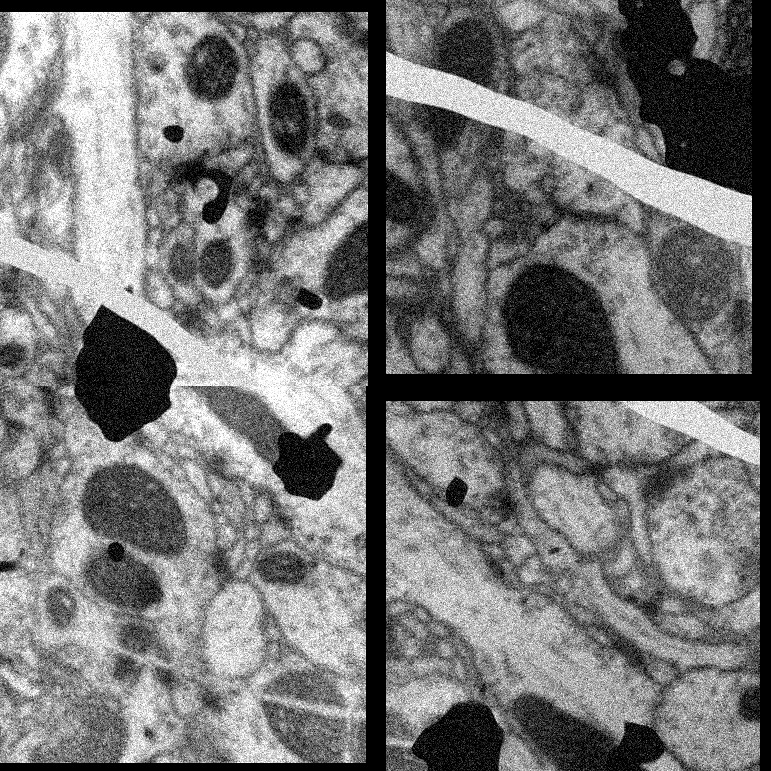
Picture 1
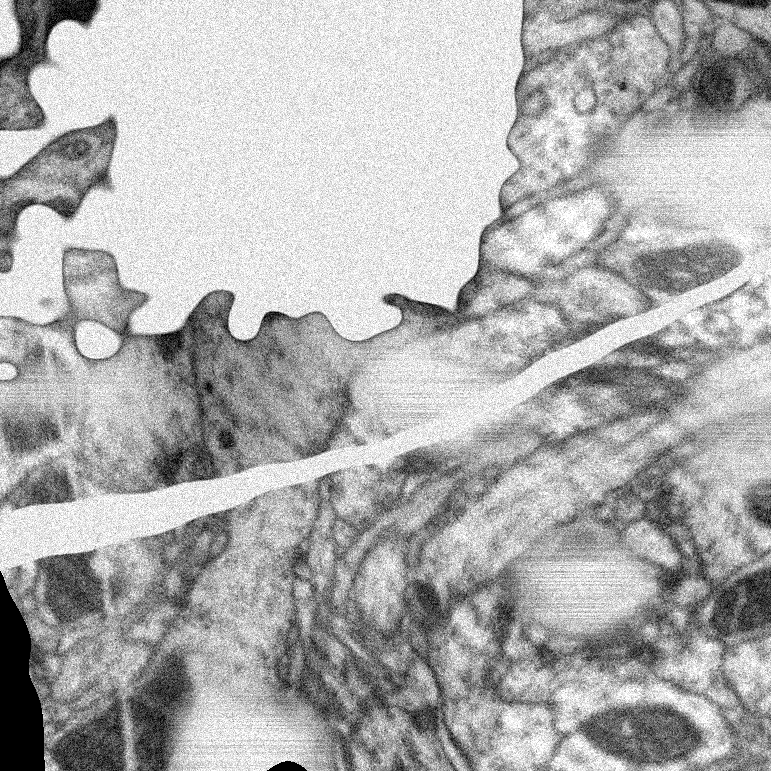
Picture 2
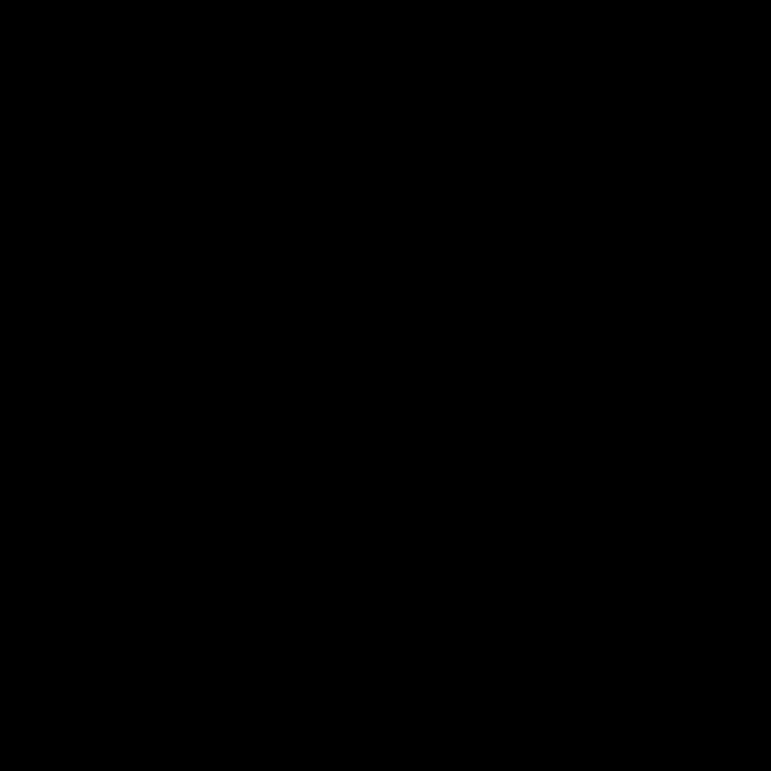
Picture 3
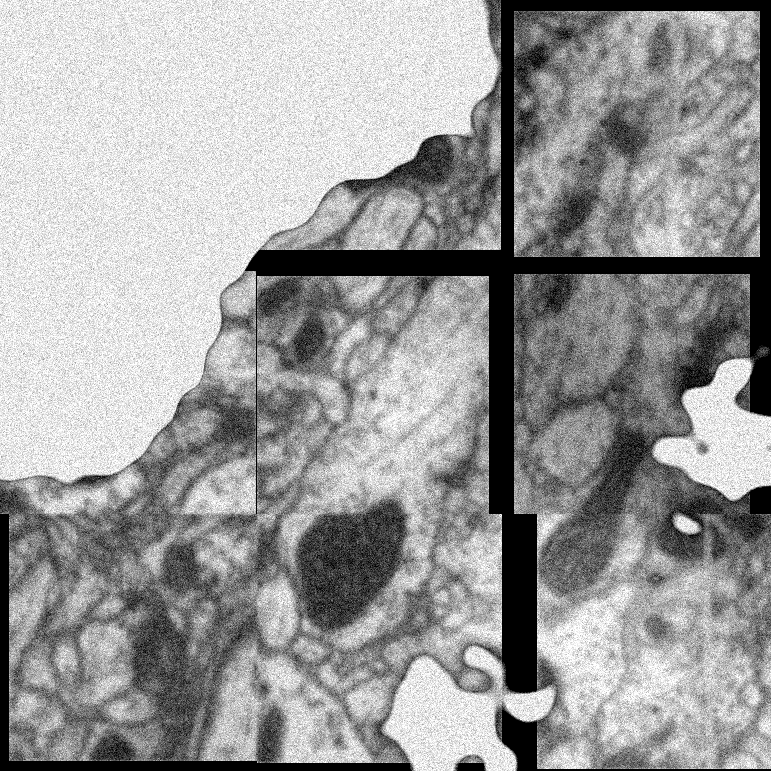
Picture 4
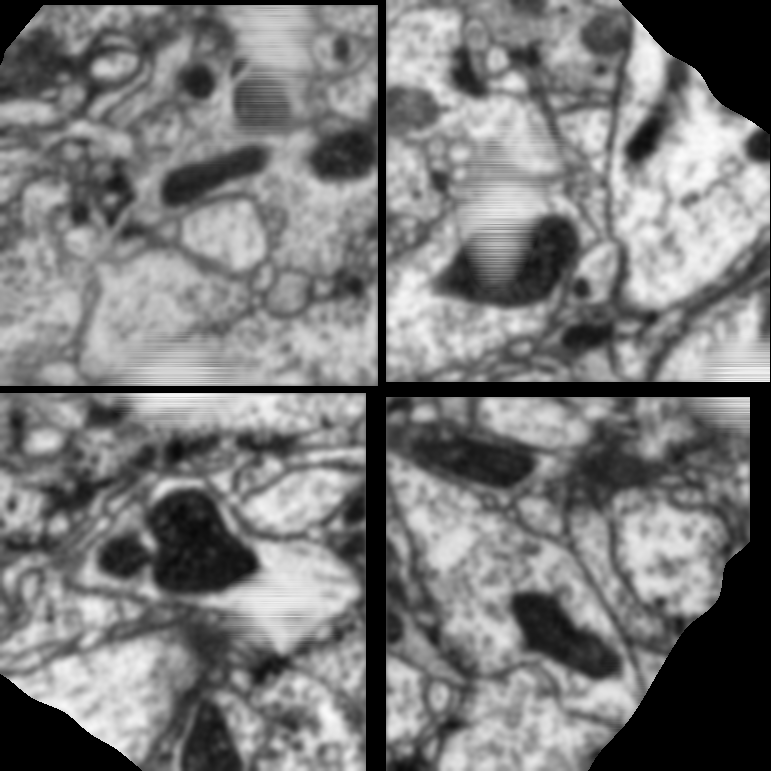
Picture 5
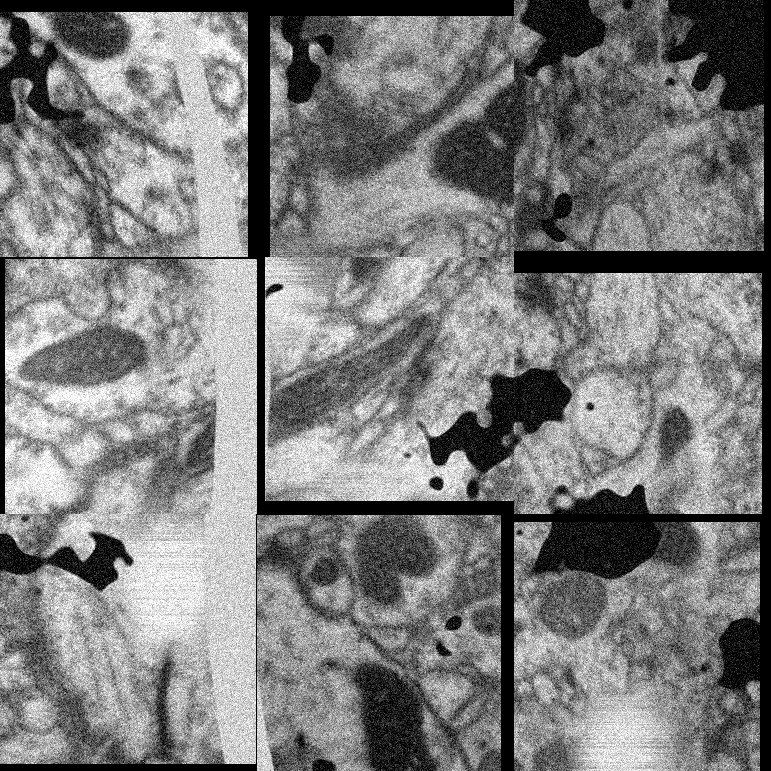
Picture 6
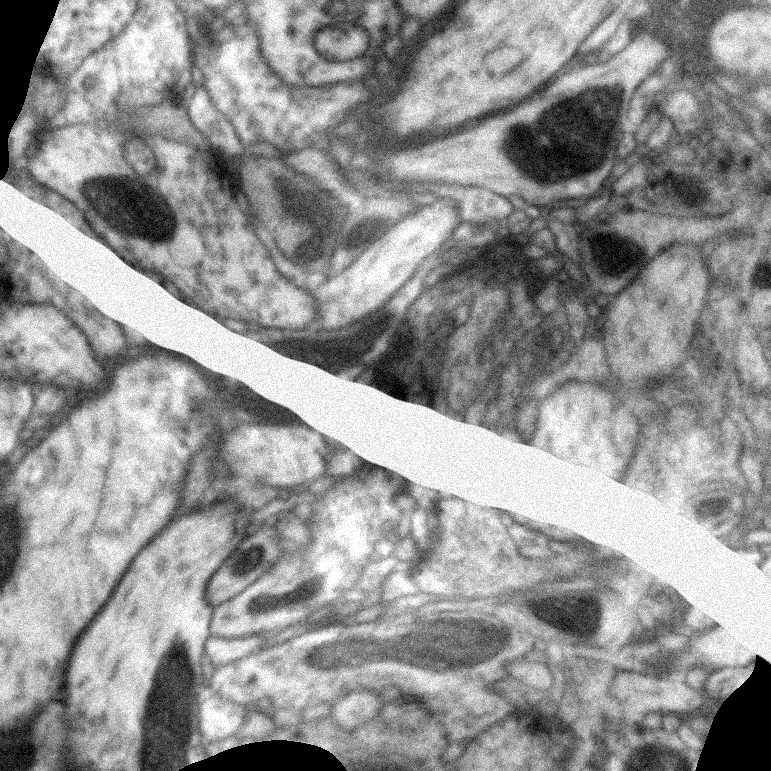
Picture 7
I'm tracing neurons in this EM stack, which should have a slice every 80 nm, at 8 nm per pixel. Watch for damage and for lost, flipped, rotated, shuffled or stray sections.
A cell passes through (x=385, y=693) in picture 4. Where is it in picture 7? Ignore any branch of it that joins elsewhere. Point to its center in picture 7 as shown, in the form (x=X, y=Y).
(x=217, y=718)

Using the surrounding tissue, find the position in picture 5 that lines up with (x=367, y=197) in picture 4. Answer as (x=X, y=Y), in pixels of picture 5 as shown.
(x=262, y=543)

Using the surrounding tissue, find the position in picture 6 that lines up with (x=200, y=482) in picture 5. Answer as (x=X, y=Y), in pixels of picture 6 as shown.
(x=513, y=209)

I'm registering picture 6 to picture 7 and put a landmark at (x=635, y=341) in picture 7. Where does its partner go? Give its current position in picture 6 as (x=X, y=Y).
(x=616, y=309)

